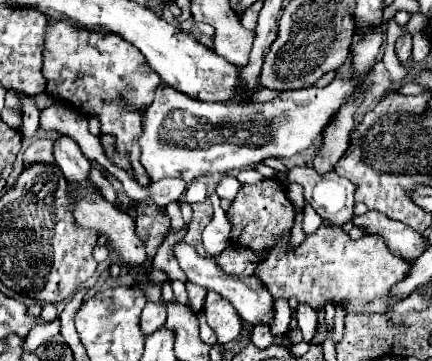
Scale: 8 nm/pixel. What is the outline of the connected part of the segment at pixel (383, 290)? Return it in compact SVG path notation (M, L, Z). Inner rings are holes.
M262 180L258 184L244 184L234 198L228 220L232 224L232 244L248 246L254 252L266 252L264 260L256 268L256 276L266 284L272 298L292 298L296 296L298 302L304 302L312 308L324 306L328 300L334 300L334 304L342 302L346 312L386 312L390 300L390 288L406 278L406 274L412 268L410 260L402 260L400 256L394 256L382 238L378 236L362 236L360 240L350 240L348 234L342 228L326 228L320 226L314 234L306 236L302 246L298 246L292 252L286 252L286 242L294 224L294 206L286 198L286 192L278 180Z

